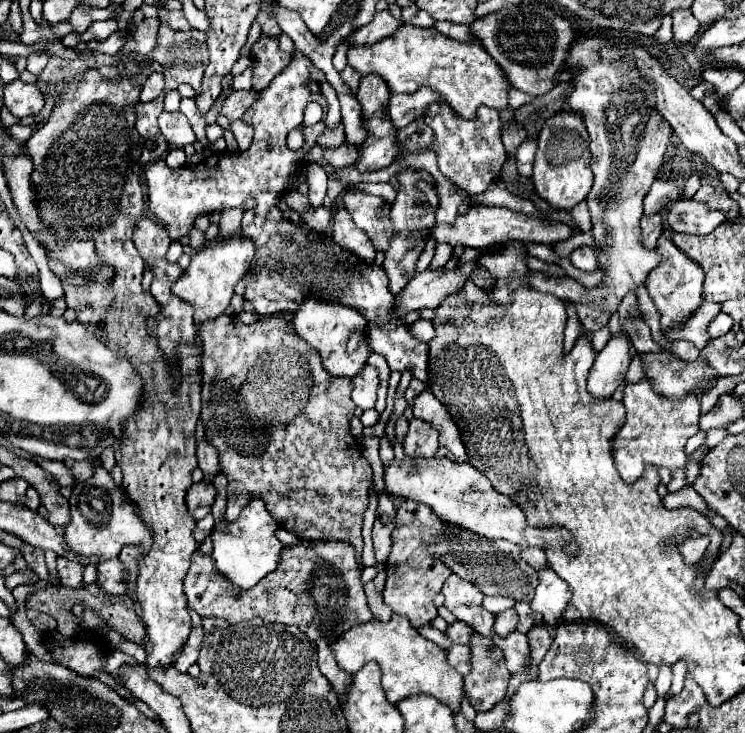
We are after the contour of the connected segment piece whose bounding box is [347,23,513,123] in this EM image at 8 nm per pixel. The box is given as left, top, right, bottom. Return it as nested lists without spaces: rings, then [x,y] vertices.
[[[403,23],[393,35],[373,45],[349,47],[347,59],[349,65],[361,75],[383,77],[391,93],[415,93],[419,87],[429,87],[439,93],[461,117],[475,117],[477,107],[483,103],[499,109],[505,123],[513,119],[513,111],[507,107],[507,79],[481,43],[461,43],[441,35],[437,29],[421,29]]]

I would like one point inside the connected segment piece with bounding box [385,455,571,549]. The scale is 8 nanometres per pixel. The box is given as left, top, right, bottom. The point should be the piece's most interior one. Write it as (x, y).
(457, 493)

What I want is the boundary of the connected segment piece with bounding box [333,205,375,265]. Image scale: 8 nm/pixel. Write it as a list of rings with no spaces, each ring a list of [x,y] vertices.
[[[335,205],[333,207],[335,217],[333,217],[333,241],[351,251],[361,263],[371,265],[375,259],[375,249],[367,237],[367,233],[363,233],[361,229],[355,227],[355,223],[351,221],[347,209],[343,205]]]

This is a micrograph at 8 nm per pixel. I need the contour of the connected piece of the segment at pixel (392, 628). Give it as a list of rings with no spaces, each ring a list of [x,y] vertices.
[[[393,615],[387,623],[371,619],[367,623],[355,625],[331,641],[331,651],[335,653],[339,667],[347,673],[357,673],[365,663],[377,661],[383,671],[383,691],[393,705],[407,695],[429,693],[435,699],[447,703],[453,713],[459,711],[463,697],[463,677],[459,677],[459,673],[449,665],[443,649],[421,637],[407,617]]]

